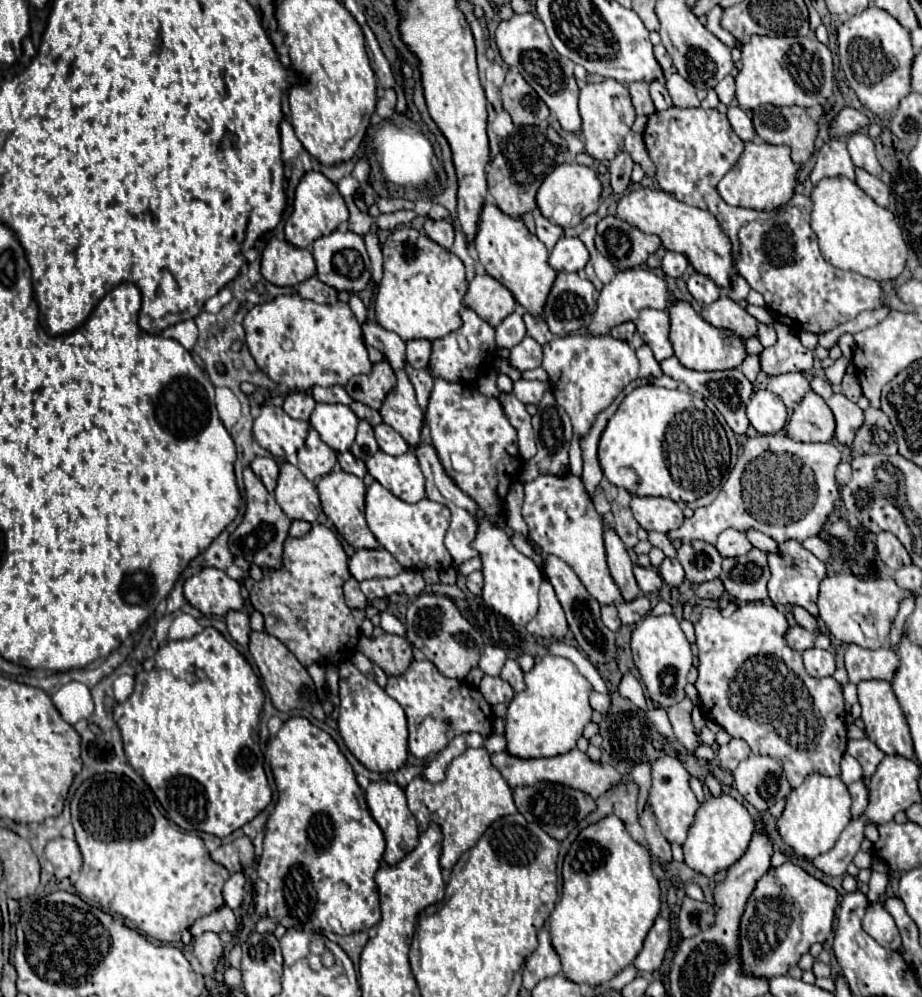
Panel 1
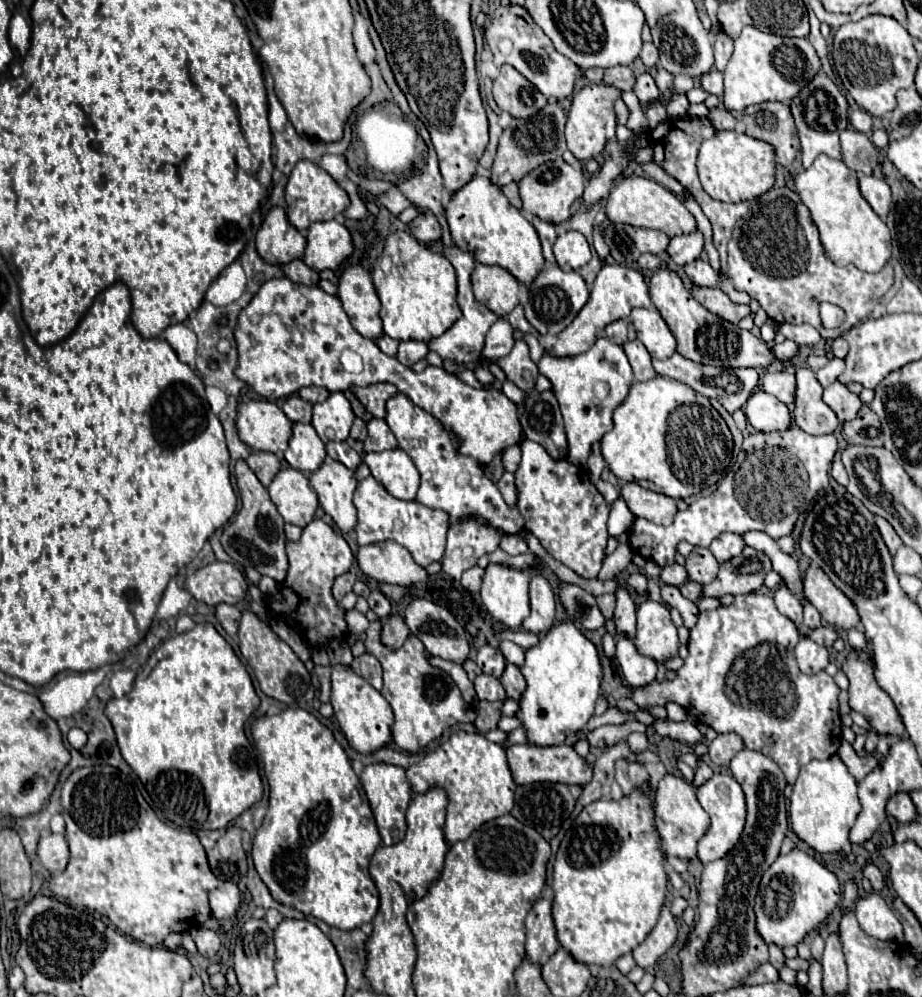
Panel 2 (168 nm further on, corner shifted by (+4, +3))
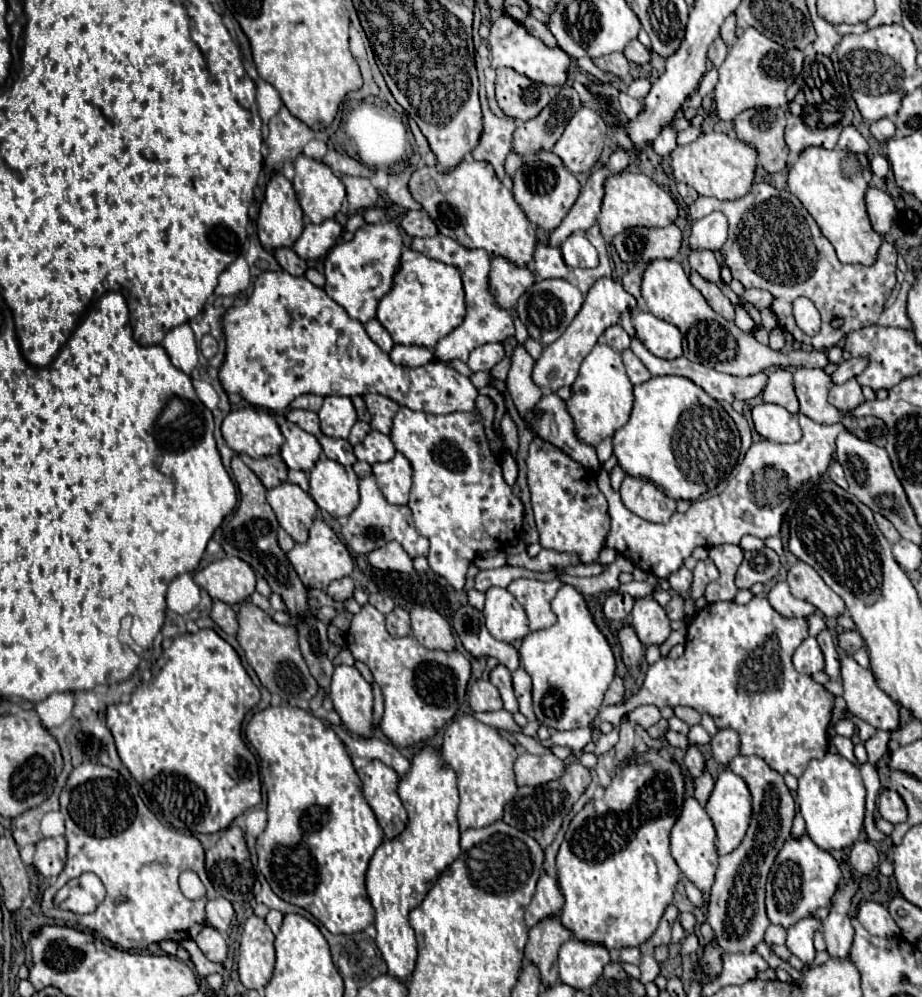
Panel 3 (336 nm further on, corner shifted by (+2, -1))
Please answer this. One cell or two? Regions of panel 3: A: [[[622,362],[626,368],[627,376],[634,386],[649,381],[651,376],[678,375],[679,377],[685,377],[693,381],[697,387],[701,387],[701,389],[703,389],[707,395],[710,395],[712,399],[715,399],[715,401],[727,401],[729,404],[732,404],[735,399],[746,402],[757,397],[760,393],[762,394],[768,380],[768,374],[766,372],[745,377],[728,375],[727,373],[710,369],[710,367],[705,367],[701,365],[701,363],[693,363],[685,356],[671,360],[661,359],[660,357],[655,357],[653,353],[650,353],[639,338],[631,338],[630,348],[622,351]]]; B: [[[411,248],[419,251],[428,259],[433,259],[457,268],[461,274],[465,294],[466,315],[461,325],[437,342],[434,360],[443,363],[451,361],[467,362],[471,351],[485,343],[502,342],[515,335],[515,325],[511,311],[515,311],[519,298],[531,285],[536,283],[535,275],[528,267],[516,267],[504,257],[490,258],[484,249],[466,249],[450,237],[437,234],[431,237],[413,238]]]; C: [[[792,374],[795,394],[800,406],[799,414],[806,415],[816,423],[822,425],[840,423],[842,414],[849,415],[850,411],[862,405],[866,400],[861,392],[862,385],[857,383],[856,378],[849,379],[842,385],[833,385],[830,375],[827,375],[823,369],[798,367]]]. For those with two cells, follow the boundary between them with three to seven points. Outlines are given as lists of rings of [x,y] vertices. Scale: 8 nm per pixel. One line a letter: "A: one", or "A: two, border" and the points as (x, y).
A: two, border (630, 348), (642, 362), (651, 375)
B: two, border (491, 258), (487, 276), (488, 291), (497, 306), (510, 311)
C: two, border (832, 384), (827, 392), (827, 400), (841, 414)

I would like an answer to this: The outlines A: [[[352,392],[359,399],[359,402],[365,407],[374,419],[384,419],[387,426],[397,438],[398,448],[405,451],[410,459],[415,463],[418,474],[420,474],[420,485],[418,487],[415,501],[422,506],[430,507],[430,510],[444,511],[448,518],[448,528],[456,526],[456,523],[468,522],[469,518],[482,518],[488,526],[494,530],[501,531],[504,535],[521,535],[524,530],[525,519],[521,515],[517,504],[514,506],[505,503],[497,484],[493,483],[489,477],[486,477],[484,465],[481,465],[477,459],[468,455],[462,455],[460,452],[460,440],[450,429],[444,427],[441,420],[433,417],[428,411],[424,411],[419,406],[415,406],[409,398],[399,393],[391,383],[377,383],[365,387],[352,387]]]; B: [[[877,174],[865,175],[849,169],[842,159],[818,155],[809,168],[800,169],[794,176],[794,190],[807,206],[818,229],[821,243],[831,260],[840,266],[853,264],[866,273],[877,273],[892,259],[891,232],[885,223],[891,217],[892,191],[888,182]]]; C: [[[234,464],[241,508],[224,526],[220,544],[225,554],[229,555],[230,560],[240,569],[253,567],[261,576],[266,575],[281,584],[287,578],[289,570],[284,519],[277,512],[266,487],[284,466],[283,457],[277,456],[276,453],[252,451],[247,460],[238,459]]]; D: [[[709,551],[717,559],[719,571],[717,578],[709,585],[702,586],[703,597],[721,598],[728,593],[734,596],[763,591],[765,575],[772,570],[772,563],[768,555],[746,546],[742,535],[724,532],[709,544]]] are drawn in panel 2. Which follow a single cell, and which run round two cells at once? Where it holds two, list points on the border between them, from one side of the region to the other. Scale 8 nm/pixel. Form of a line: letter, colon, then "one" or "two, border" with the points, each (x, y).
A: two, border (398, 393), (385, 404), (384, 420)
B: two, border (859, 175), (857, 183), (860, 194), (884, 220)
C: two, border (246, 460), (245, 462), (250, 470), (265, 487)
D: two, border (745, 545), (739, 554), (720, 564)

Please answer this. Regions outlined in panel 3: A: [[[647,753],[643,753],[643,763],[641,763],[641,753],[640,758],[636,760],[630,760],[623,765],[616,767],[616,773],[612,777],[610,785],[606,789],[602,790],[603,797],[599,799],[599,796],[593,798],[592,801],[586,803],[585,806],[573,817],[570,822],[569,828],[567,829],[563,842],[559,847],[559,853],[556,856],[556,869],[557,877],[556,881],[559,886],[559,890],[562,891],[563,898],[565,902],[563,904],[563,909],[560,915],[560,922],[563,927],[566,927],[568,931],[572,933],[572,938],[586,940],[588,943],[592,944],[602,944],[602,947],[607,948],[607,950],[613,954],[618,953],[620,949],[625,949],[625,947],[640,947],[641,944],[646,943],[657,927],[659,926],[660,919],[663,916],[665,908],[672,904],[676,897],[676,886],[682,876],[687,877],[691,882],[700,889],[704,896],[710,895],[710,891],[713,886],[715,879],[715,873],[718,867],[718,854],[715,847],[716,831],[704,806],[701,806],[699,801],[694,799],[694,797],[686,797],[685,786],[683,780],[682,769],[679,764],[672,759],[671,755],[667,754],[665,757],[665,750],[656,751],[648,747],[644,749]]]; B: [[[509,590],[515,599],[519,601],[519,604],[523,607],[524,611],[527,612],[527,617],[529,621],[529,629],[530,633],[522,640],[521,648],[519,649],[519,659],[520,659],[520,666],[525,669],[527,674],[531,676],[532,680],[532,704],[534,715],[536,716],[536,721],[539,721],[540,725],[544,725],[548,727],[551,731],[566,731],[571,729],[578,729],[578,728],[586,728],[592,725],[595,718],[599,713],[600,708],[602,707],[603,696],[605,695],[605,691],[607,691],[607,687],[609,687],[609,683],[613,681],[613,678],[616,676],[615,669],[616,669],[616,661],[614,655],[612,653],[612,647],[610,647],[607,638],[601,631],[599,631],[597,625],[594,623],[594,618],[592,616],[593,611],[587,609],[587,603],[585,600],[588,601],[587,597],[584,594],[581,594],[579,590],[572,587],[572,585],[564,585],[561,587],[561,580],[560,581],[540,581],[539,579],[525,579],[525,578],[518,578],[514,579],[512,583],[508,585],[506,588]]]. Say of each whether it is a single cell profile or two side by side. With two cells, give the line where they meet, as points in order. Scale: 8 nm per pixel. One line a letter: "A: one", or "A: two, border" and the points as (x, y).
A: two, border (686, 797), (669, 832), (670, 854), (682, 875)
B: two, border (560, 586), (550, 603), (550, 608), (555, 615), (555, 621), (550, 626), (530, 632)

